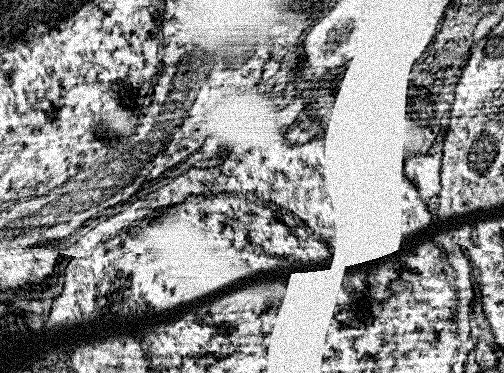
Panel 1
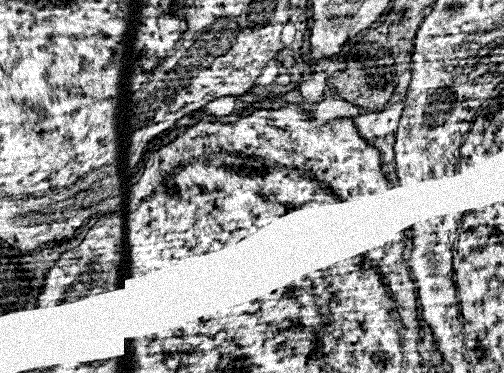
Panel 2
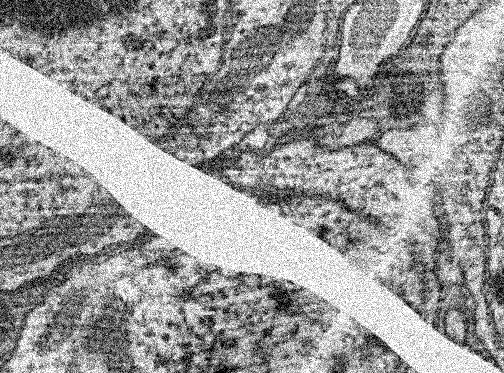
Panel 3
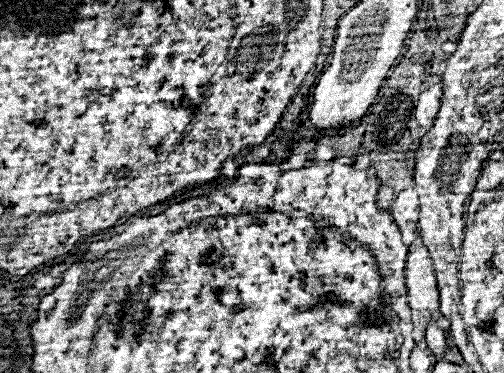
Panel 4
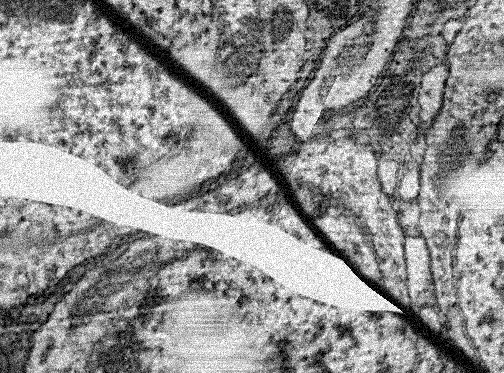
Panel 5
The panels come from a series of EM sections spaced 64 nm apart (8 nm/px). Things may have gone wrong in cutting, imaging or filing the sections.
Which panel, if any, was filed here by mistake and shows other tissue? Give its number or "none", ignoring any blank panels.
none

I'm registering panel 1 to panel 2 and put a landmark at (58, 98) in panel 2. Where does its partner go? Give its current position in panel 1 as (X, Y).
(13, 130)

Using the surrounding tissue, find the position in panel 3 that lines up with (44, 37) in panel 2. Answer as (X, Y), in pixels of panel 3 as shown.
(52, 63)

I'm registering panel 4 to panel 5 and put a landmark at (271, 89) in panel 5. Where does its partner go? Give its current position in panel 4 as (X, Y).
(288, 75)

